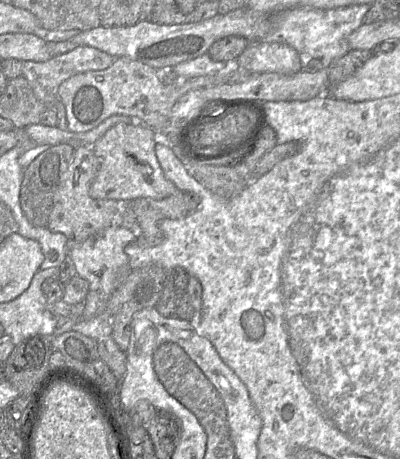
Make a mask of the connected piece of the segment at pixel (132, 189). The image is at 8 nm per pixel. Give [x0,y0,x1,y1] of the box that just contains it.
[90,123,179,203]

